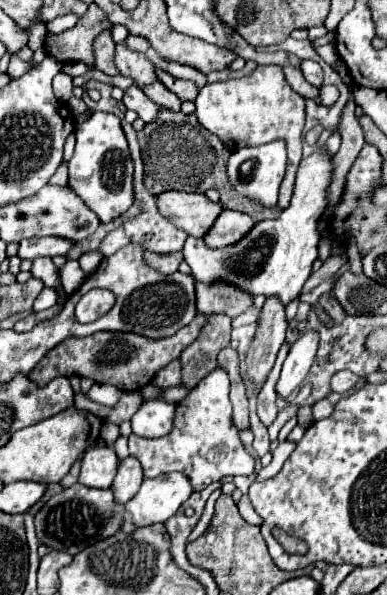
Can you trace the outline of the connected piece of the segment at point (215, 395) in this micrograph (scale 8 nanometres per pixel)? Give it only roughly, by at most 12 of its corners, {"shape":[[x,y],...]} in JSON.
{"shape":[[209,372],[173,430],[129,436],[145,478],[181,472],[193,490],[249,476],[229,376]]}

